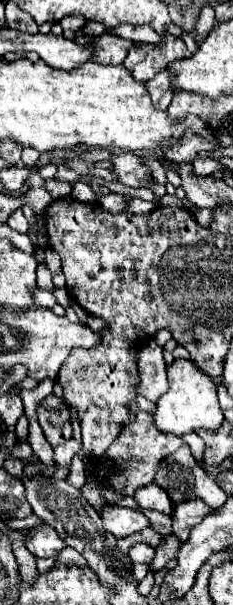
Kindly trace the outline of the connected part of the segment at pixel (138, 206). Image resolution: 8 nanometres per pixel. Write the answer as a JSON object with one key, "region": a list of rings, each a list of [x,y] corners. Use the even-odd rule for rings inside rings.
{"region":[[[131,197],[131,201],[128,201],[127,211],[137,214],[145,214],[155,209],[155,203],[149,203],[149,201],[143,201],[143,199],[137,199],[137,197]]]}

